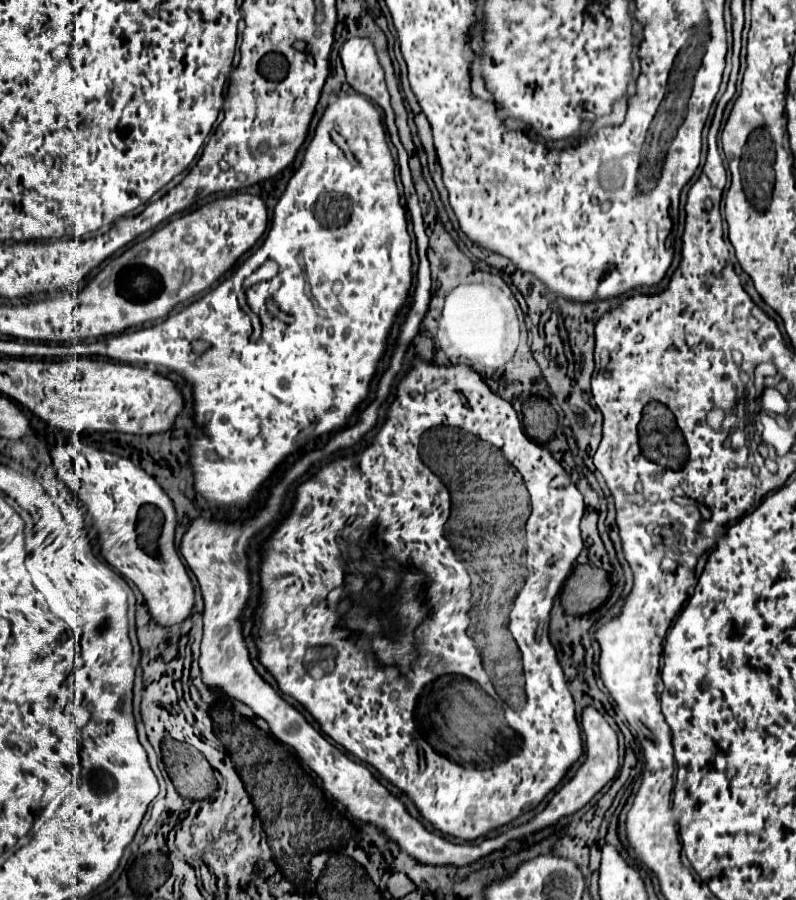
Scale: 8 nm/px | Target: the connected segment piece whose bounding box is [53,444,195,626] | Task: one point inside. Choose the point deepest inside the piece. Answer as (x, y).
(112, 488)

